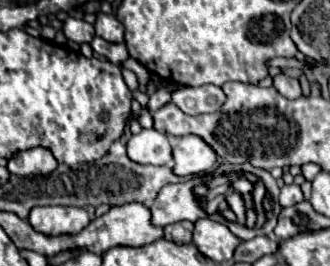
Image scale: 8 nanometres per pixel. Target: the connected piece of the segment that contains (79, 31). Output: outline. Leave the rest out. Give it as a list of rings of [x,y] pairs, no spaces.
[[[68,18],[64,20],[62,24],[62,32],[68,40],[76,42],[76,44],[84,44],[84,42],[90,42],[92,36],[94,36],[94,26],[80,20],[80,18]]]

